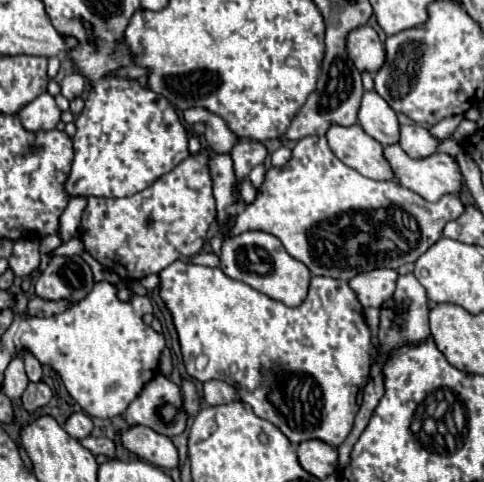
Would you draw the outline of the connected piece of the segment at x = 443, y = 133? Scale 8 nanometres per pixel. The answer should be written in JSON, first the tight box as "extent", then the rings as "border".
{"extent":[430,115,464,139],"border":[[[454,115],[445,118],[439,123],[435,124],[430,129],[430,132],[433,136],[435,136],[438,139],[446,139],[450,137],[450,135],[452,135],[452,133],[462,121],[462,118],[464,118],[463,115]]]}

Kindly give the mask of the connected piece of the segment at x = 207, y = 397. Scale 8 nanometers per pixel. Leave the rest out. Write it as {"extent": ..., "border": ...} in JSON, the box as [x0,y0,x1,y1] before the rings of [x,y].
{"extent":[204,380,238,406],"border":[[[208,380],[204,382],[204,402],[210,406],[216,404],[228,404],[238,398],[238,392],[234,386],[230,386],[224,380]]]}

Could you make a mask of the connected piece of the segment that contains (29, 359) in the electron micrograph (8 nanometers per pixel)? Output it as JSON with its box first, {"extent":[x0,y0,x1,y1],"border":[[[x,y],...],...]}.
{"extent":[20,352,42,382],"border":[[[22,352],[20,358],[22,358],[22,362],[24,362],[28,380],[32,380],[32,382],[42,380],[42,366],[40,366],[40,362],[36,360],[36,356],[32,356],[32,352]]]}

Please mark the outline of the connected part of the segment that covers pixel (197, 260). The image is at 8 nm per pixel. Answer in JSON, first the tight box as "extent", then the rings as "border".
{"extent":[190,252,220,266],"border":[[[200,252],[200,254],[192,256],[190,262],[194,262],[194,264],[204,264],[204,266],[218,266],[218,264],[220,264],[220,256],[218,256],[216,252]]]}

